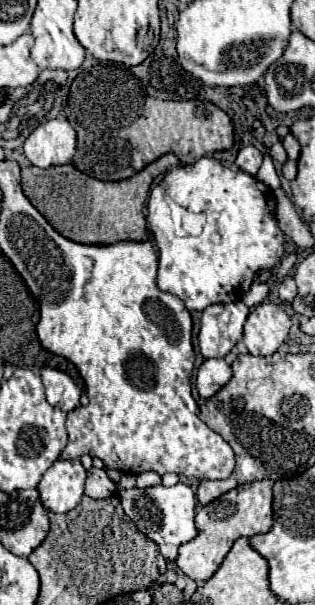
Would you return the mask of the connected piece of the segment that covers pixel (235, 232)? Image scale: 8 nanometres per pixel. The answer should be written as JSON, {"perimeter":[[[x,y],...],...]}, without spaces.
{"perimeter":[[[204,156],[194,165],[180,165],[168,171],[150,191],[146,214],[147,228],[158,245],[157,286],[160,291],[180,297],[188,311],[204,311],[208,305],[240,301],[254,277],[278,265],[284,253],[284,233],[274,221],[274,211],[276,199],[268,185],[240,169],[232,171],[224,167],[212,156]]]}

